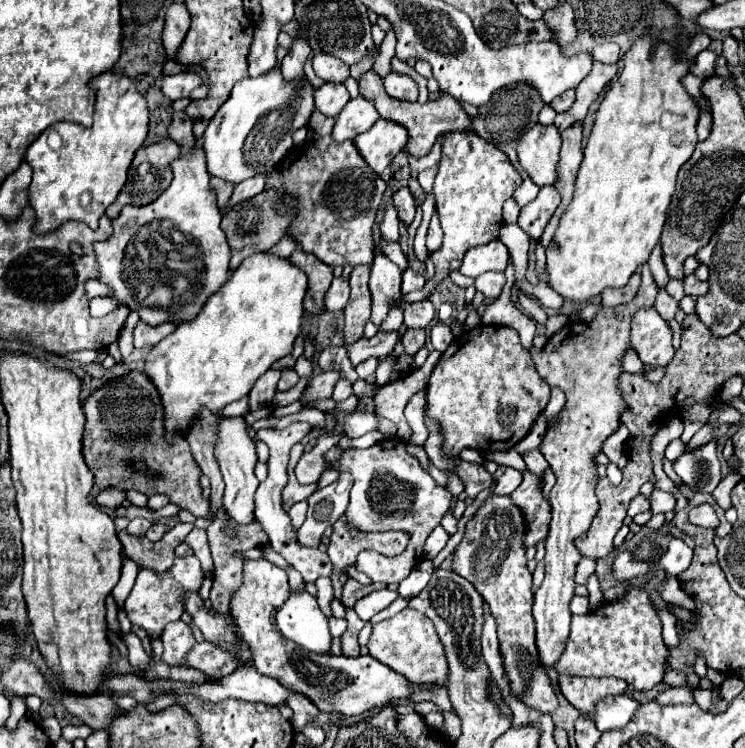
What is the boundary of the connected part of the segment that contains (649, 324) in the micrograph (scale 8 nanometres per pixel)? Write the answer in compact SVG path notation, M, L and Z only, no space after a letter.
M641 308L633 318L631 346L645 366L661 368L673 358L673 332L671 326L661 320L655 308Z

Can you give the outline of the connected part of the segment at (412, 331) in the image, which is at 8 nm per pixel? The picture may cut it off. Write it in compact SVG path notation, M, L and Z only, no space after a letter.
M407 328L403 334L403 344L405 344L405 354L413 356L423 344L425 344L427 332L419 330L419 328Z

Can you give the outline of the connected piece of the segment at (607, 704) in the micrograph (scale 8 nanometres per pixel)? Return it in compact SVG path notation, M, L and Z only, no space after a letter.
M607 696L595 704L595 710L587 714L589 720L597 726L599 732L605 732L609 728L621 728L621 724L629 722L629 716L637 710L637 704L629 696Z

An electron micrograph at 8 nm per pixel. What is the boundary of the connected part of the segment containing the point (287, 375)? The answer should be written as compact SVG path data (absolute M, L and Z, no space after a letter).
M285 370L283 374L281 374L281 380L279 380L279 386L277 386L277 390L289 390L289 388L293 388L295 384L297 384L297 380L299 380L299 376L297 376L297 372L293 370Z

